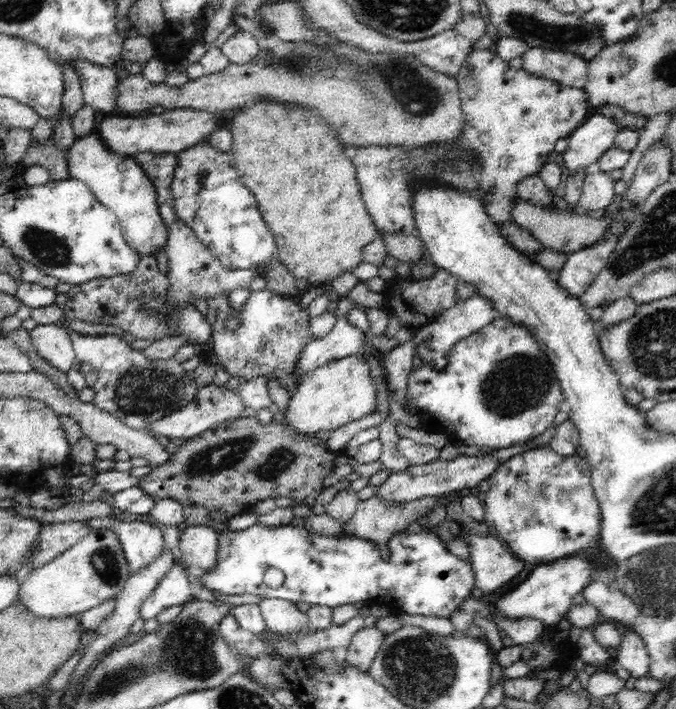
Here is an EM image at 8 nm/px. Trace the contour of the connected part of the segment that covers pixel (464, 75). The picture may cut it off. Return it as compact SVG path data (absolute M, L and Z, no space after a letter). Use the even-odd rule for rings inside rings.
M472 49L470 54L465 58L462 68L458 71L457 81L459 84L459 93L462 102L462 113L464 113L464 122L466 126L462 128L462 134L456 142L452 144L432 144L432 146L426 146L426 148L414 148L414 150L405 150L402 146L368 146L360 147L358 152L354 154L352 158L352 164L356 168L356 180L358 180L358 186L360 186L361 197L364 201L364 206L367 208L367 213L371 216L371 220L377 228L378 235L408 235L416 233L416 219L414 219L414 211L412 211L412 190L420 189L425 185L432 185L436 187L446 187L446 189L456 189L465 192L466 194L472 194L479 197L479 200L484 205L486 214L498 225L502 222L512 221L512 204L514 200L519 198L516 189L518 184L526 178L539 175L539 171L549 162L548 158L555 151L555 146L558 140L561 138L569 138L592 114L589 103L584 96L584 91L578 87L564 86L560 83L536 76L529 73L526 69L513 69L506 61L502 61L498 55L493 54L489 49Z

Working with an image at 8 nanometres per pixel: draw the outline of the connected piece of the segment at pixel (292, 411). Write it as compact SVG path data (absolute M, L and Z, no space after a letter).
M358 355L338 359L307 372L283 411L294 432L308 435L336 430L372 412L379 412L376 407L376 386L364 358Z

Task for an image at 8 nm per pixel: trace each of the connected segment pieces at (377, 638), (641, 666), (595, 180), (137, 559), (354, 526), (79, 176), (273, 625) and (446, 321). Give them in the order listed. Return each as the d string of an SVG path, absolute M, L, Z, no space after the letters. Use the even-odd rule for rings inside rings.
M376 627L362 628L356 632L344 657L345 663L368 671L386 635Z
M620 625L624 630L622 646L618 648L616 653L616 663L628 673L632 678L646 677L649 672L649 655L642 638L626 625Z
M590 171L584 180L579 204L581 210L603 210L617 197L615 181L606 172Z
M91 518L86 523L93 529L112 528L118 533L130 574L150 564L166 546L160 526L144 518L128 522L116 518Z
M374 495L358 503L354 516L348 522L341 524L343 532L346 535L357 536L375 542L378 545L380 554L382 554L382 558L388 560L390 558L390 550L386 546L388 540L396 533L404 531L412 520L418 520L424 514L429 515L432 508L437 504L438 499L439 497L430 496L413 501L388 503Z
M93 131L86 137L77 138L77 142L67 151L66 163L70 177L86 183L86 187L90 188L98 202L117 214L124 241L130 244L134 253L138 253L140 258L155 257L156 252L165 249L169 231L158 212L154 184L134 157L120 157L112 153L98 137L98 132Z
M262 599L259 603L267 630L288 634L291 632L304 632L304 635L313 631L307 613L300 612L296 603L279 599ZM309 627L309 630L304 630Z
M476 294L472 298L458 301L450 308L443 310L435 321L419 327L417 332L413 332L414 353L417 352L420 355L422 363L432 363L436 367L443 367L447 364L447 352L453 347L453 344L460 342L463 338L468 338L470 334L484 328L498 316L491 300L482 298L482 295Z

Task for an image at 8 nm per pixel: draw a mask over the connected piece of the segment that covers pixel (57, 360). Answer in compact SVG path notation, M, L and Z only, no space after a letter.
M56 324L38 325L29 331L36 352L52 366L68 372L75 361L75 350L68 331Z

